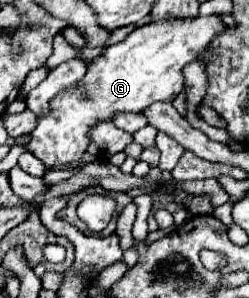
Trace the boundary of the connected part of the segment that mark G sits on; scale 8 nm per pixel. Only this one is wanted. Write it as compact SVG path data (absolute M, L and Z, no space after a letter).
M197 16L193 20L167 20L167 22L151 22L135 28L123 42L105 48L101 56L97 56L89 66L87 74L79 80L79 90L67 90L57 94L51 100L49 114L37 118L37 128L29 134L29 144L25 148L39 158L47 168L65 166L71 162L79 162L89 146L89 130L99 122L113 120L119 112L135 112L141 114L153 102L173 102L175 96L183 90L181 68L187 62L193 62L201 52L205 52L217 32L223 32L225 24L219 16Z

